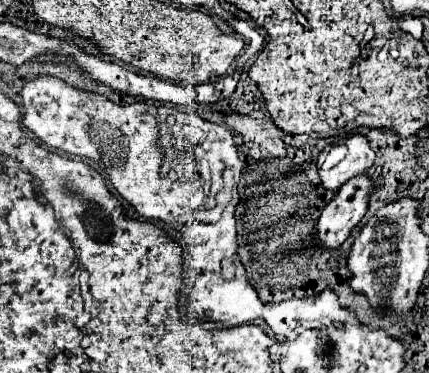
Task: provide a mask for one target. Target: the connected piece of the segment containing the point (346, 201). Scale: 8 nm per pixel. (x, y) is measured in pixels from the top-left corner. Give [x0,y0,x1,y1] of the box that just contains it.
[318,176,372,250]

